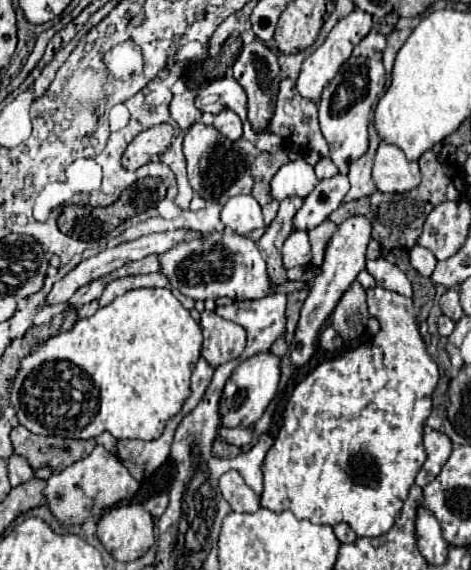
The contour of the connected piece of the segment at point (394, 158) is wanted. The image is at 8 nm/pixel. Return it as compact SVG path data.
M382 142L374 158L372 178L380 192L404 194L420 184L420 168L416 162L408 162L400 148Z

